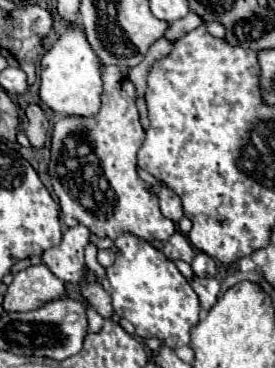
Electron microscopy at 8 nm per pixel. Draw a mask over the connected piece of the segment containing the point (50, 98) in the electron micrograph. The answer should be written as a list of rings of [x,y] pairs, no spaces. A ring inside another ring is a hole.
[[[67,26],[65,32],[59,36],[55,46],[45,52],[41,60],[41,88],[39,98],[45,108],[61,114],[61,116],[95,116],[101,108],[101,70],[99,60],[93,54],[91,46],[85,40],[83,30],[75,26]]]

